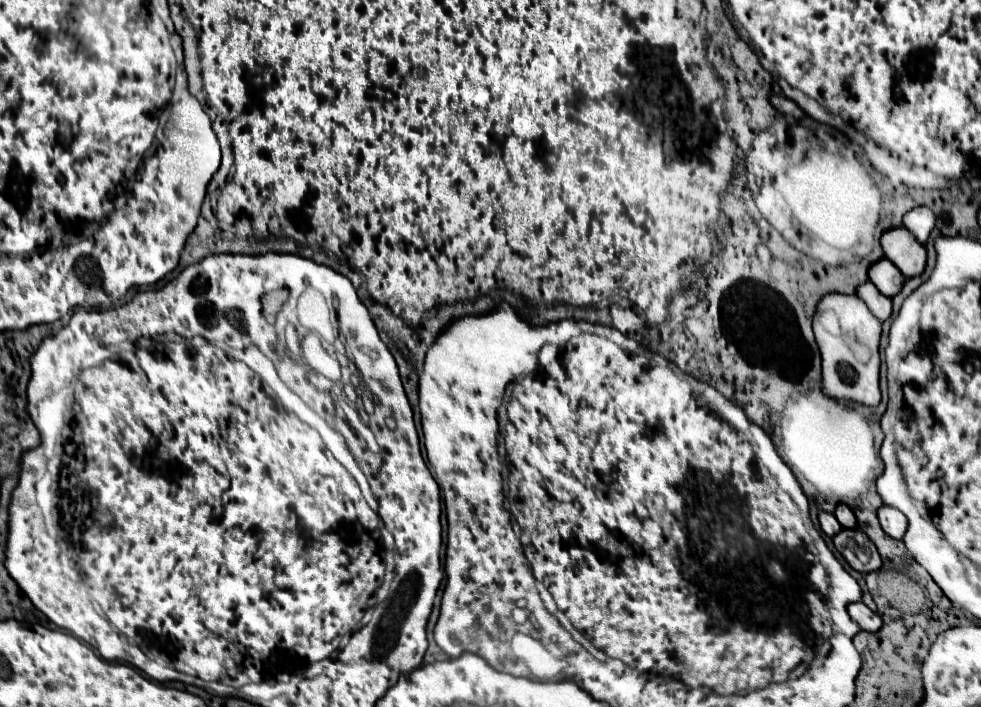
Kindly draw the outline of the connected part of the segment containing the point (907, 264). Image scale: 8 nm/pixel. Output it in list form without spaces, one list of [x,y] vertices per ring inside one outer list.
[[[892,228],[880,238],[886,258],[906,276],[920,276],[926,266],[926,248],[916,240],[912,232],[902,228]]]

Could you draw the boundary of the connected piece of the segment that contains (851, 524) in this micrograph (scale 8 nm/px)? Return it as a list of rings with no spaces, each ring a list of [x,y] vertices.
[[[840,504],[834,512],[834,516],[838,518],[838,522],[844,526],[844,528],[856,528],[856,516],[854,512],[846,506],[846,504]]]

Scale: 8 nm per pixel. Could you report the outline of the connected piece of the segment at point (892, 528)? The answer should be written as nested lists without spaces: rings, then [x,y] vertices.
[[[882,506],[878,510],[878,518],[880,518],[880,524],[888,536],[892,536],[892,538],[904,536],[904,532],[908,528],[908,520],[900,510],[896,510],[892,506]]]

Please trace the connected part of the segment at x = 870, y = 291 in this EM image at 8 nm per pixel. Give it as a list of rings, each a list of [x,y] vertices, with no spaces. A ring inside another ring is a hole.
[[[872,282],[862,284],[856,294],[866,302],[866,306],[870,308],[870,312],[878,318],[878,320],[888,320],[892,314],[892,300],[888,296],[884,296]]]

